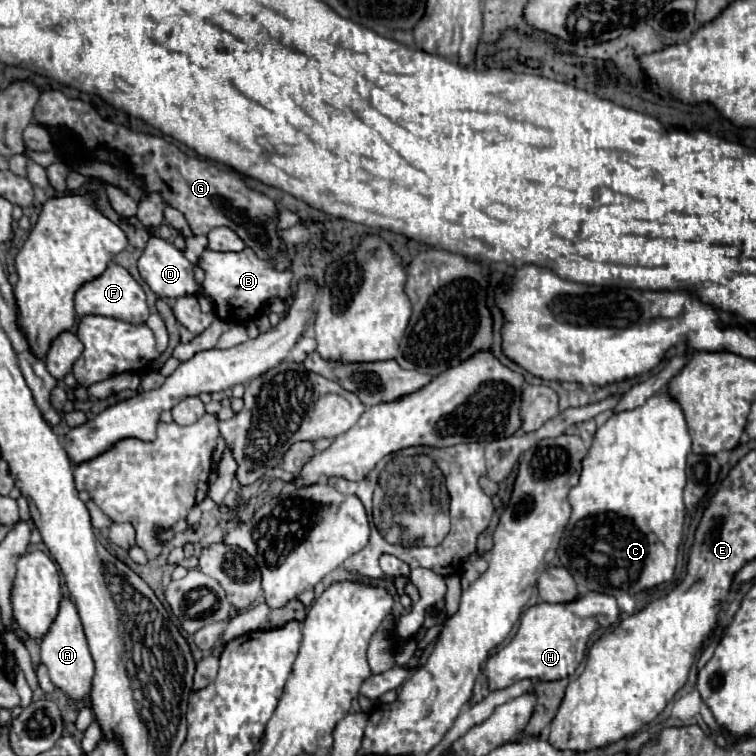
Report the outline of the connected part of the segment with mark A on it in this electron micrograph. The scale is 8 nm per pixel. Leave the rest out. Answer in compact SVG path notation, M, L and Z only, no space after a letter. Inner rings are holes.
M62 599L56 621L52 623L50 631L42 637L40 657L42 657L42 663L48 667L54 687L64 691L72 701L82 701L90 695L92 677L94 677L94 661L92 661L92 655L82 631L78 611L70 599Z

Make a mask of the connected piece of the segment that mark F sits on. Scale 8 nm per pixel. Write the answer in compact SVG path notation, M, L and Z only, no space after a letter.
M110 263L108 269L84 283L78 291L76 291L76 313L78 317L84 317L84 315L106 315L106 317L114 317L114 319L120 319L120 321L128 321L128 323L134 323L134 325L142 325L146 323L150 311L148 311L147 297L144 295L143 288L136 283L136 279L120 265L116 263Z

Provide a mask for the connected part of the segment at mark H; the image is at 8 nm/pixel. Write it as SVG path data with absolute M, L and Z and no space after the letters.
M590 591L578 595L570 603L536 603L520 619L516 635L506 647L500 647L486 663L486 677L490 689L506 689L522 679L556 681L574 675L584 659L590 635L598 627L608 627L618 621L618 603L612 595Z

